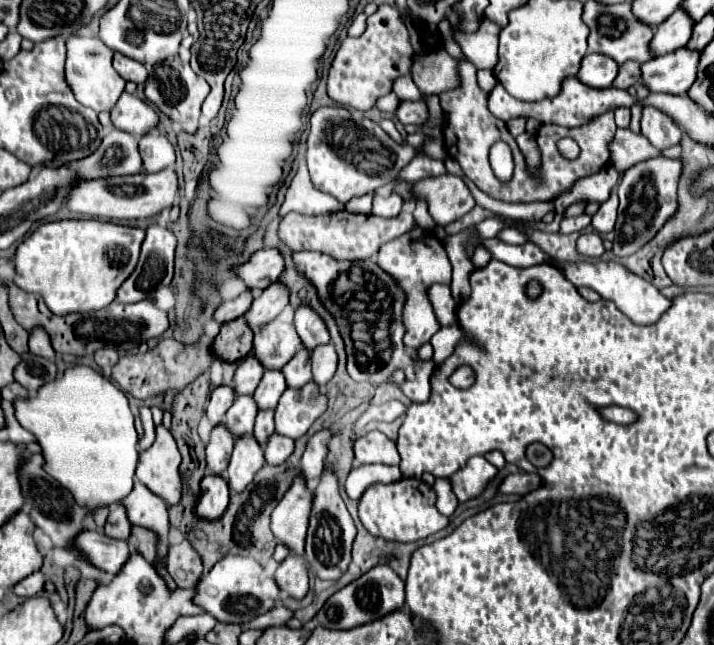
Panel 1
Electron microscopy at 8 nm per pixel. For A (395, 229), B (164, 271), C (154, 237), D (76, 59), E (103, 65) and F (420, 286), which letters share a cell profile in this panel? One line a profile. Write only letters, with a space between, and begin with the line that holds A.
A
B C
D E
F

